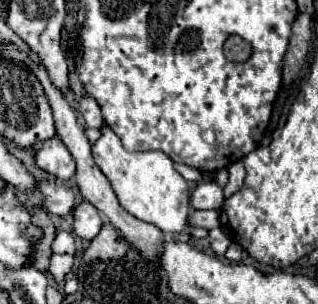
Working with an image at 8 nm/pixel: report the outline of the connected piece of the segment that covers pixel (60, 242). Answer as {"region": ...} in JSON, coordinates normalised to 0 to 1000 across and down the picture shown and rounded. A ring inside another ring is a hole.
{"region":[[[186,763],[173,796],[167,796],[167,829],[204,829],[204,836],[236,836],[236,789],[230,770],[217,763]]]}

